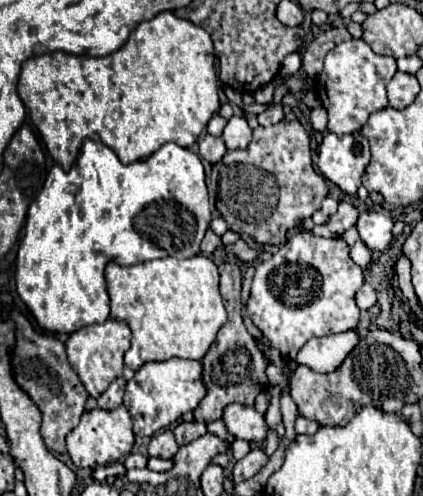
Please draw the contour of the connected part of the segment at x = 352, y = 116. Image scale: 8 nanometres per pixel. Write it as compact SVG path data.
M352 39L336 45L324 59L324 71L316 81L316 95L328 111L328 131L346 135L358 131L374 111L388 107L386 83L396 73L396 61L392 57L376 55L362 39Z

